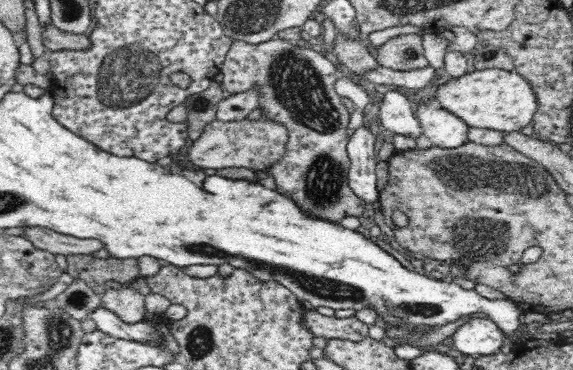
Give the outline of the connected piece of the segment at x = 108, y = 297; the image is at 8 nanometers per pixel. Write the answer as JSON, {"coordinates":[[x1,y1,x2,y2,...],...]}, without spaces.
{"coordinates":[[127,284,119,290,105,289,100,294,100,298,101,305,99,308,113,312,127,324,147,321,149,313,145,305,145,296,139,294,133,288,129,288]]}

